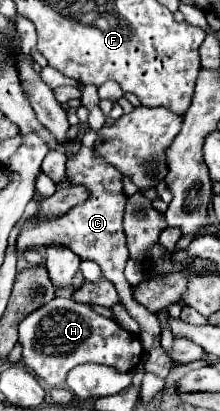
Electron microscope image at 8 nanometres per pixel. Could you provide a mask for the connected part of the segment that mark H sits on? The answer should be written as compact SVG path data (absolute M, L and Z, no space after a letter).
M55 297L31 313L31 317L25 317L19 323L19 343L23 345L23 363L47 387L63 387L67 373L81 363L101 363L119 371L133 371L143 357L137 335L99 315L91 305L81 305L67 297Z

